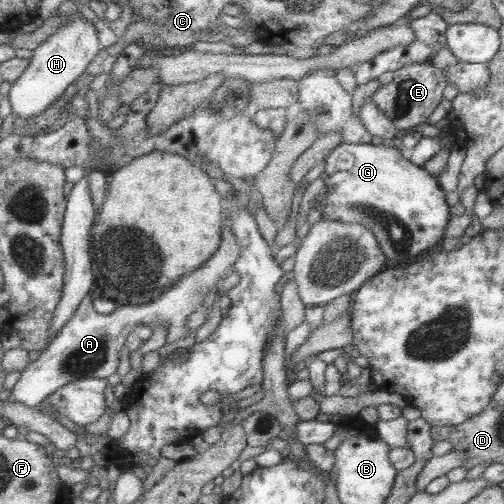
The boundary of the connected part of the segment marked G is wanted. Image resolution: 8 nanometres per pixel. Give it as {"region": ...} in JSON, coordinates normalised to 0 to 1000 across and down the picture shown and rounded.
{"region":[[[671,286],[643,313],[645,333],[637,345],[643,359],[641,395],[625,403],[639,421],[637,437],[671,433],[685,444],[712,444],[740,460],[744,476],[760,500],[770,526],[812,522],[839,502],[871,488],[879,458],[891,437],[891,411],[883,403],[879,377],[871,371],[867,349],[796,312],[792,296],[778,290],[732,286]]]}

